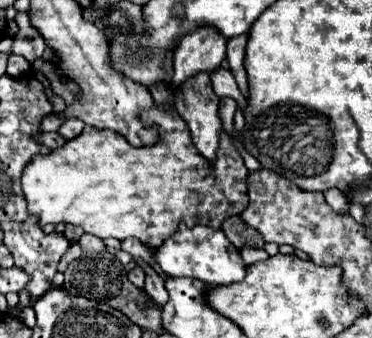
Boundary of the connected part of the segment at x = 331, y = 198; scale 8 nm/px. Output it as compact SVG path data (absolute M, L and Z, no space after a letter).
M328 189L324 192L325 201L330 205L333 211L337 213L347 214L349 206L343 193L338 189Z

